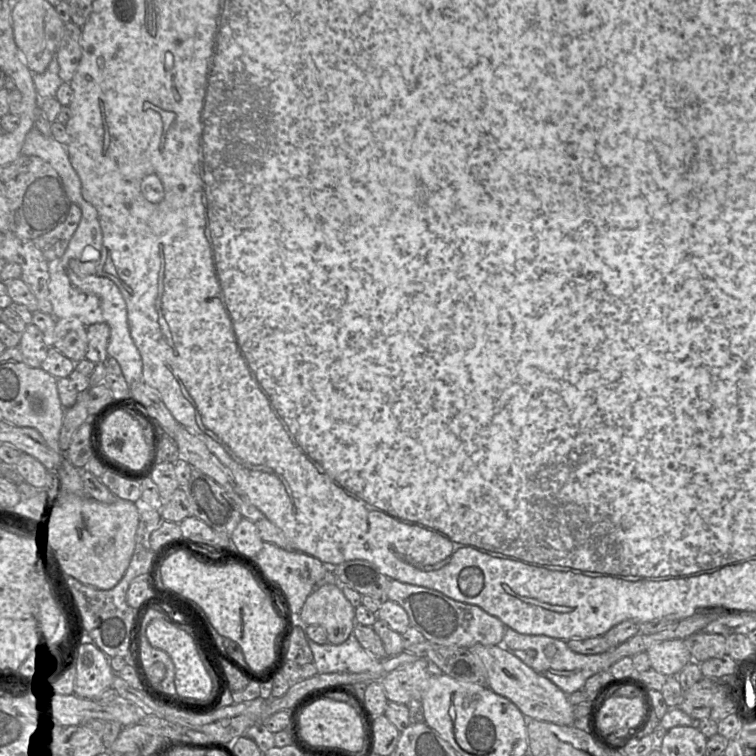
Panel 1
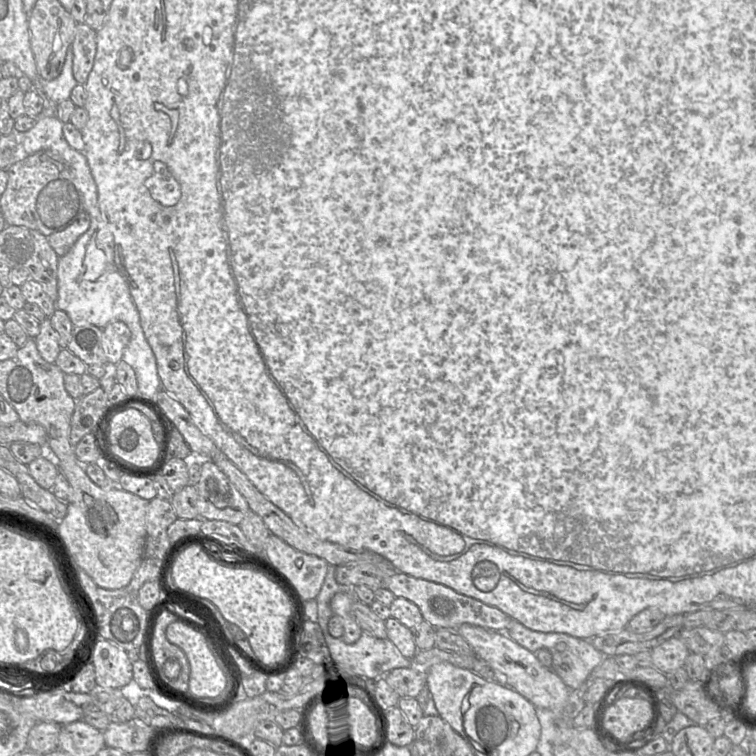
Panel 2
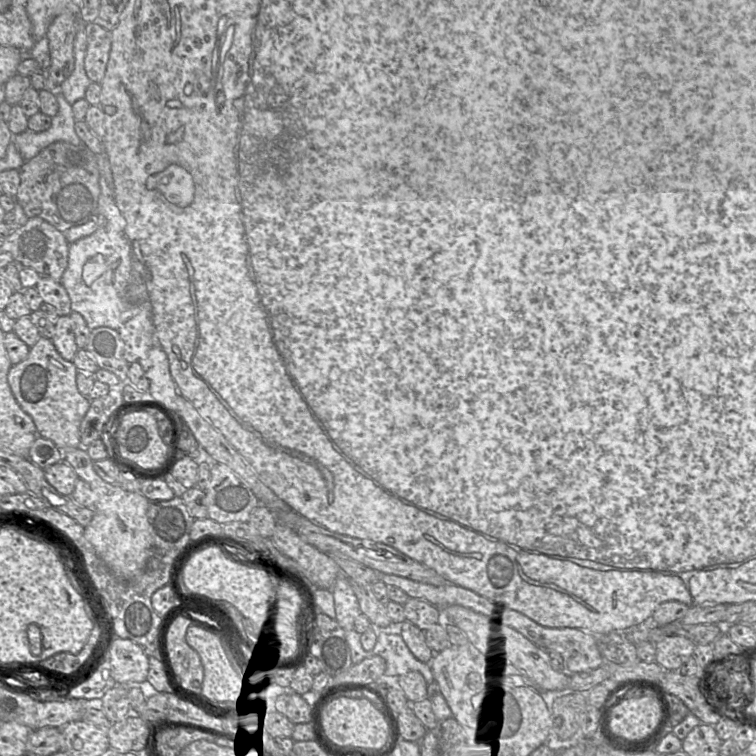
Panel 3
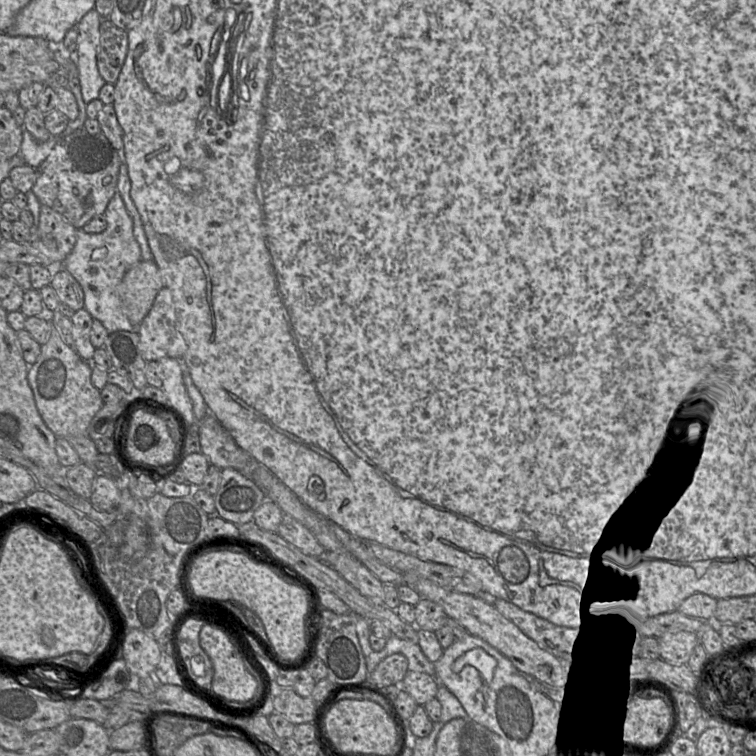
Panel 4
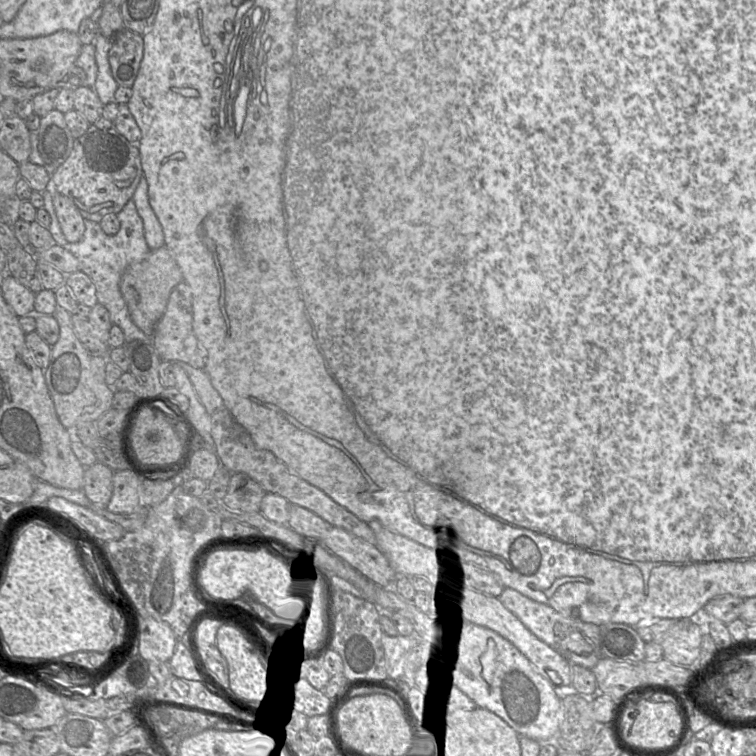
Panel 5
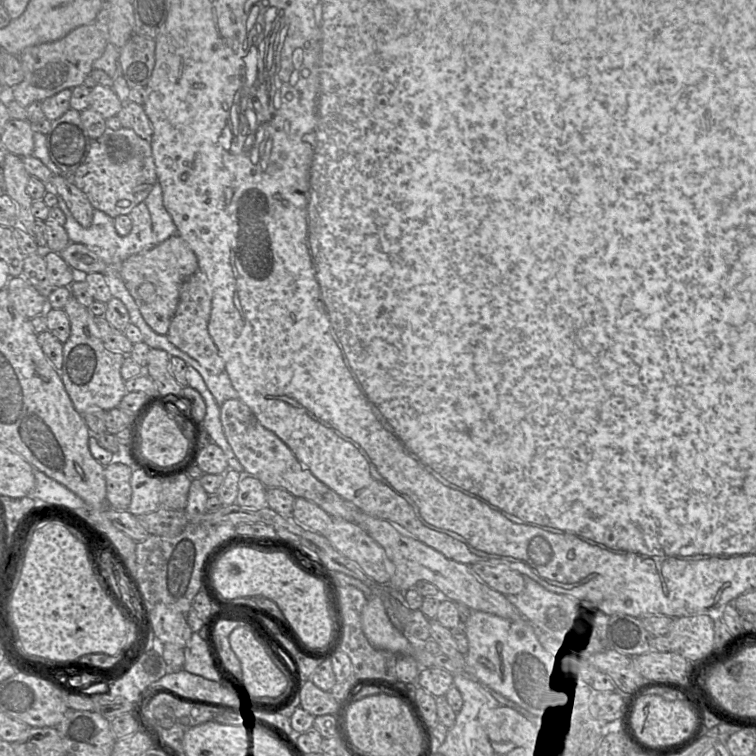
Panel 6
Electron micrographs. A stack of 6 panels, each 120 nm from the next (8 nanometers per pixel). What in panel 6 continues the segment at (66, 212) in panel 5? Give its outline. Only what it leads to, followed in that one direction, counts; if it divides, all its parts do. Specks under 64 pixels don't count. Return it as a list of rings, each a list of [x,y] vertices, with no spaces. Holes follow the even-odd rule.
[[[53,175],[48,193],[56,194],[59,202],[56,206],[64,205],[71,216],[83,227],[88,227],[94,213],[94,208],[86,195],[68,179]]]

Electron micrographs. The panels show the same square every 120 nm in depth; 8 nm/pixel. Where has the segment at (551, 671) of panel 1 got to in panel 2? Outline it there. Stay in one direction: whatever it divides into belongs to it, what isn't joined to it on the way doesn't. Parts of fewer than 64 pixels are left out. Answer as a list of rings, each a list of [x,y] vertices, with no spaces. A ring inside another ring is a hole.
[[[510,619],[506,634],[517,644],[533,653],[538,649],[547,649],[552,655],[552,665],[549,669],[554,671],[571,690],[581,689],[591,671],[600,664],[603,657],[606,657],[589,640],[564,633],[531,630],[522,623],[512,619]]]

